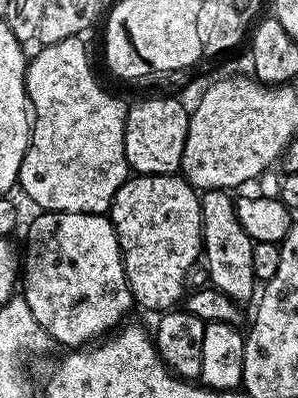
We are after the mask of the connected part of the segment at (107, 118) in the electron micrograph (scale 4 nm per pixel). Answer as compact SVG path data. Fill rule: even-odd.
M72 37L71 39L63 39L63 43L51 43L50 45L42 45L36 51L37 54L32 54L31 60L28 62L27 68L25 70L25 90L27 91L27 95L29 96L31 102L31 136L29 139L29 146L27 147L27 151L23 155L23 163L19 167L19 175L17 176L19 182L19 189L22 189L23 192L26 193L27 196L30 197L31 200L34 201L38 206L36 207L41 211L48 211L50 213L100 213L102 215L108 214L109 209L113 206L113 200L115 199L115 195L119 191L119 187L122 185L124 181L128 181L131 176L131 170L129 168L129 164L127 163L127 155L125 154L125 115L127 112L126 102L121 102L119 98L112 97L111 94L108 93L107 90L104 89L103 86L97 82L97 77L93 74L93 69L89 66L89 53L85 50L84 40L81 37Z

